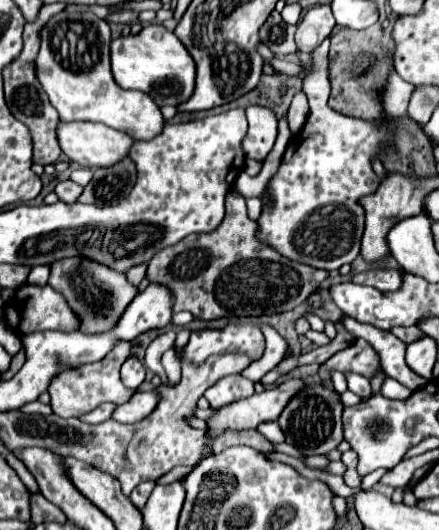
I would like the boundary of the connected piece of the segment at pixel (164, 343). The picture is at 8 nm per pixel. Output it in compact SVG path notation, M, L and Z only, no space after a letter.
M167 330L163 334L159 334L147 348L145 352L145 366L149 368L150 371L155 372L161 378L163 384L166 384L168 377L165 373L163 366L161 366L161 356L165 350L173 348L175 344L175 330Z

